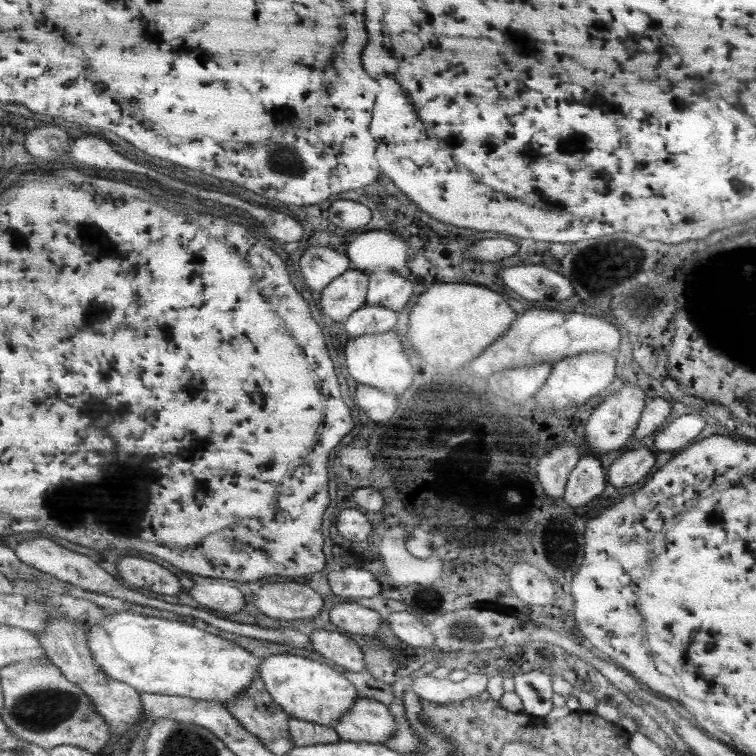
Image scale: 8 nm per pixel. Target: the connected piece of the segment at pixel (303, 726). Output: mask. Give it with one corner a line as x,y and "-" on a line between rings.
292,717
290,720
290,733
296,746
331,744
343,740
335,730
335,727
323,726
316,722
299,720
295,717

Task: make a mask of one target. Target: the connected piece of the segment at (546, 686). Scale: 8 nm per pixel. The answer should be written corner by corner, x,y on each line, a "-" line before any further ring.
533,670
529,674
519,674
514,679
514,692
521,698
523,711
536,717
548,717
555,708
552,676

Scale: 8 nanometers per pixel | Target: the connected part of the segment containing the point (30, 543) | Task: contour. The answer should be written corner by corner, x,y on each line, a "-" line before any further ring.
49,538
25,540
25,542
21,542
19,546
15,546
13,550
16,556
30,567
45,572
60,581
65,581
66,583
79,586
79,588
91,592
115,596
115,598
121,598
121,600
127,600
127,602
135,602
135,604
141,604
141,606
161,608
161,600
159,600
159,598
149,598
149,596
145,596
145,594
141,594
141,592
135,592
135,590
123,586
123,584
117,580
116,576
109,574
105,568
101,568
101,566
91,560
89,556
83,556
83,554
77,554
77,552
65,548
65,546
59,546
59,544
56,544
53,540
49,540

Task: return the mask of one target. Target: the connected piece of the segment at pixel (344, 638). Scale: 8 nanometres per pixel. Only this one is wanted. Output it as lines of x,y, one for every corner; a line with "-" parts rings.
313,629
312,632
313,649
325,659
352,672
366,671
366,654
349,634
324,629

